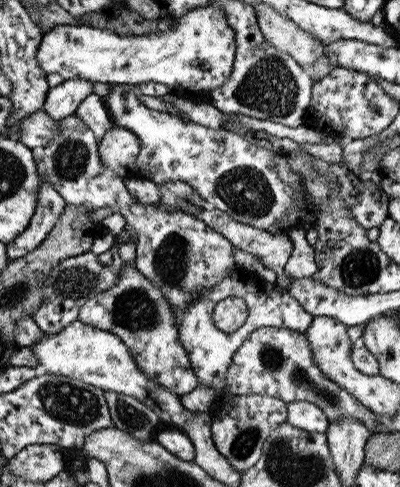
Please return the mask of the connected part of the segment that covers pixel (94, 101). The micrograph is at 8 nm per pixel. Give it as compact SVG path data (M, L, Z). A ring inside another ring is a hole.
M90 94L86 96L81 102L80 108L77 110L76 114L79 114L80 121L86 124L86 127L90 129L97 140L100 142L102 137L116 125L106 109L106 104L102 97L96 94Z

